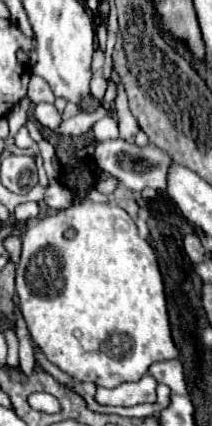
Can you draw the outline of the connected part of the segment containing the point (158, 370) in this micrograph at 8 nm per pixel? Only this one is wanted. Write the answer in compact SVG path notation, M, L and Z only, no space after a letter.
M179 359L153 363L147 373L149 373L151 377L155 377L157 383L165 383L167 387L171 387L173 393L177 393L177 395L187 395L187 387L185 387L185 383L183 383L183 365L179 363Z

